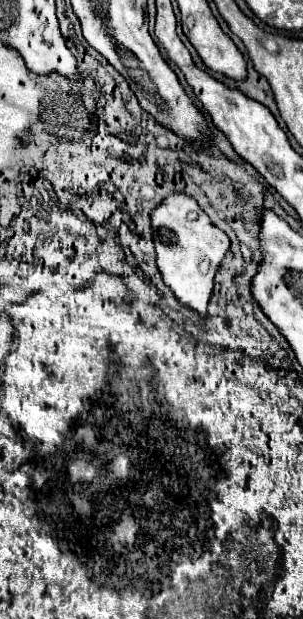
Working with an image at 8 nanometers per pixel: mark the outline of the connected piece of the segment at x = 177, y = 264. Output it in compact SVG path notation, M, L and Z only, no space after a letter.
M184 193L168 195L152 211L152 229L158 255L158 269L164 285L172 291L180 305L192 309L200 317L206 317L208 303L214 291L214 275L222 265L222 259L230 251L228 235L216 225L212 225L200 205Z

